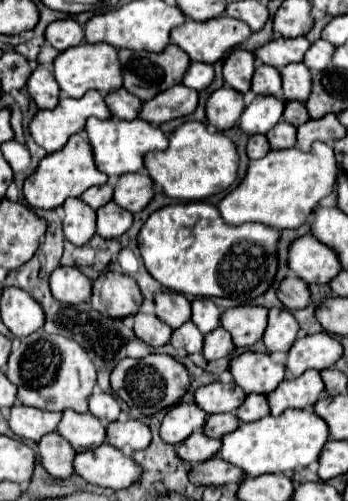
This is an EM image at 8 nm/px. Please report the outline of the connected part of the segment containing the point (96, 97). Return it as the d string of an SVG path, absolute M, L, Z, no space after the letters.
M89 90L79 100L75 100L75 98L61 98L59 104L53 110L39 110L37 116L29 124L29 130L31 130L31 136L35 138L35 142L39 146L43 146L49 154L53 154L53 152L61 150L73 134L79 134L79 132L85 130L85 122L87 122L89 116L97 116L99 120L111 118L111 112L109 112L109 108L105 104L105 98L97 90Z

